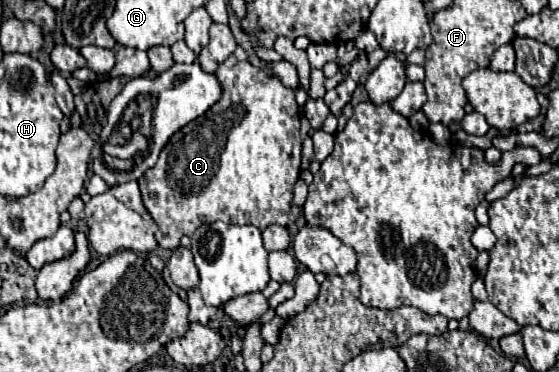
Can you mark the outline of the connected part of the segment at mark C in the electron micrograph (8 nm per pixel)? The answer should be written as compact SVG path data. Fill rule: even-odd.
M233 54L219 64L215 74L219 82L225 84L221 100L217 100L203 116L177 130L163 146L157 164L147 170L139 182L145 208L159 226L155 238L163 248L179 248L181 236L191 236L199 226L217 220L239 226L253 224L263 232L269 224L289 226L301 214L299 206L293 204L293 186L299 180L303 148L299 104L295 102L293 90L283 86L277 76L255 68L249 62L239 62Z

